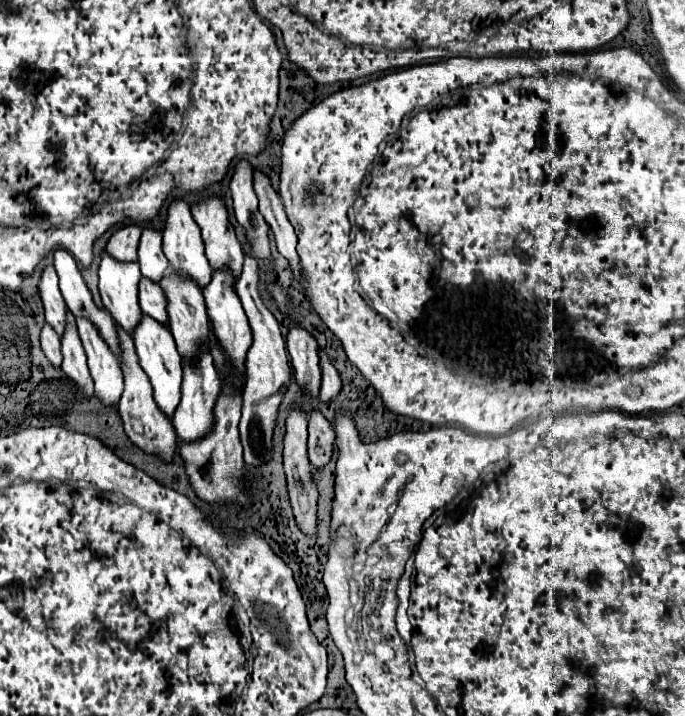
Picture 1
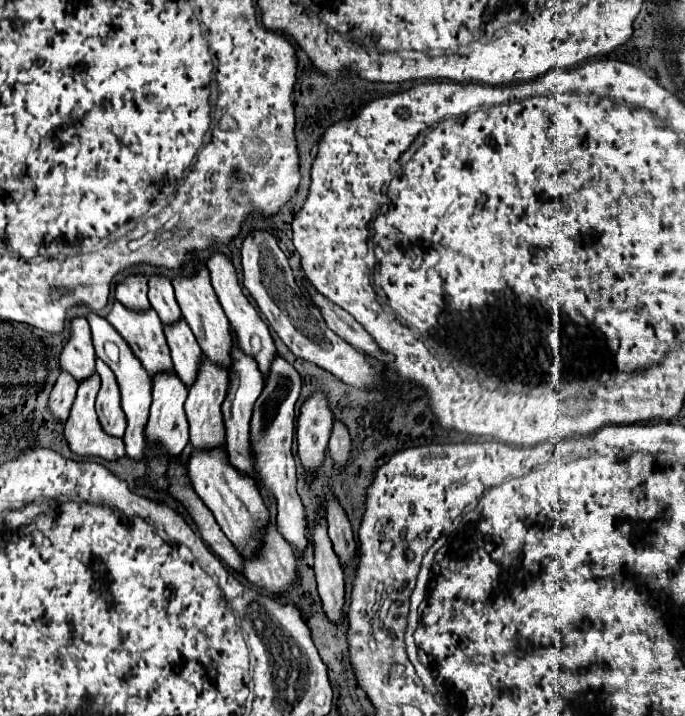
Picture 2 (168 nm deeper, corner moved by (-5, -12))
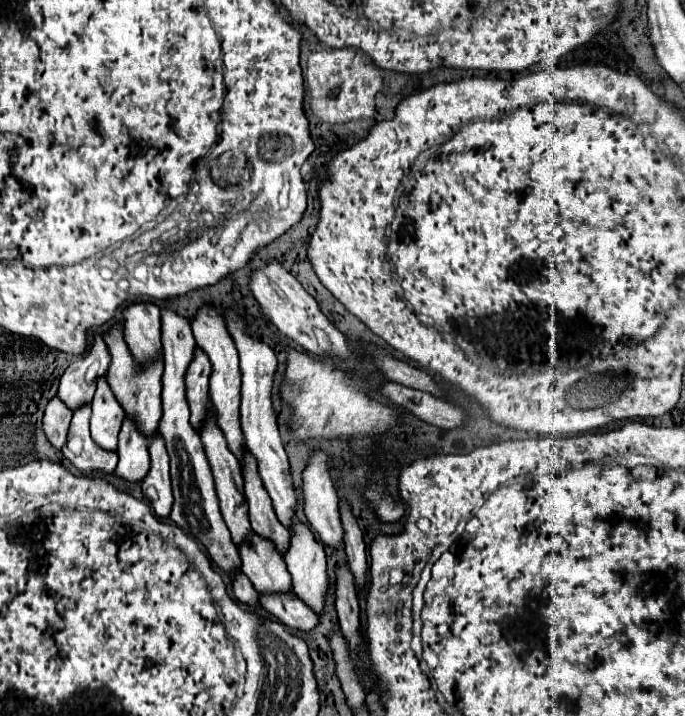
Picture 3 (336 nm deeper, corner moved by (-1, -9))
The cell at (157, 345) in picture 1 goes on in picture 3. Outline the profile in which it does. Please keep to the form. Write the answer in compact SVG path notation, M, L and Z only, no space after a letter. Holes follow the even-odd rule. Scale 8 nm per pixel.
M155 435L155 441L151 441L149 445L149 455L151 455L151 469L141 489L145 499L153 507L153 511L161 519L169 519L173 493L171 493L171 479L169 479L169 457L163 445L163 437Z

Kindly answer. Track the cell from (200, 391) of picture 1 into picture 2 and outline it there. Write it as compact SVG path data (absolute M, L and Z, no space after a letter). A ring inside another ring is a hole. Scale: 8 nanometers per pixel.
M223 446L193 448L187 460L187 470L195 492L213 512L223 534L235 544L235 548L245 558L251 558L251 554L255 554L261 546L261 530L269 522L269 512L261 500L255 480L231 466L227 450Z

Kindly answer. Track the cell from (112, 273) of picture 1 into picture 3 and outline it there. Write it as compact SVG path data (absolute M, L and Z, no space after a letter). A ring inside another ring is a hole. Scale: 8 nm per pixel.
M113 327L109 333L105 333L105 343L109 347L111 353L111 369L107 375L109 387L113 391L113 395L119 399L121 407L125 409L127 417L135 423L137 431L151 439L157 429L159 429L159 419L161 419L161 375L163 375L163 359L155 361L155 365L151 365L151 369L147 369L147 373L135 373L135 361L131 361L131 353L127 353L127 343L123 341L123 329L121 327Z

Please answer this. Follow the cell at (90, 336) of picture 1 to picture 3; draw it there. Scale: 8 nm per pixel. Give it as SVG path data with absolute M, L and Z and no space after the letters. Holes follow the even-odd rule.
M99 379L95 399L91 405L91 437L105 451L117 451L117 435L121 431L125 413L105 379Z

